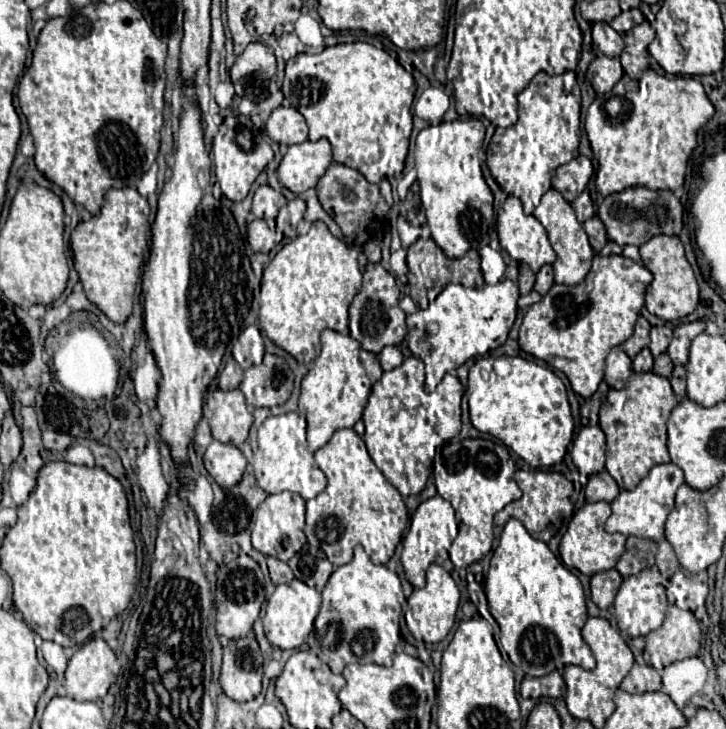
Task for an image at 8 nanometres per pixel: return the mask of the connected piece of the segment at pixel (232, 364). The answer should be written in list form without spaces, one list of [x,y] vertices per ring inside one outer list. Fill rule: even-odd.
[[[231,358],[225,364],[223,372],[219,374],[219,388],[221,390],[233,390],[233,388],[237,388],[241,384],[241,380],[243,380],[243,368]]]

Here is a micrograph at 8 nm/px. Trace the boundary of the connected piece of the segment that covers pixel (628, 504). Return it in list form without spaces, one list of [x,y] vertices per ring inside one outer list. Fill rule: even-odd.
[[[659,464],[651,468],[651,472],[639,482],[635,490],[621,490],[621,494],[611,502],[613,514],[605,522],[605,530],[611,534],[619,532],[625,536],[639,536],[649,540],[663,538],[665,520],[675,506],[675,492],[683,482],[683,472],[675,464]]]

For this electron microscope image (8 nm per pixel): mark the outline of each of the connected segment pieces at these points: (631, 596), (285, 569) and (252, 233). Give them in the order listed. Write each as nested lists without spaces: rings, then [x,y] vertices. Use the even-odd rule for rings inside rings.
[[[647,568],[635,576],[629,576],[621,584],[615,604],[613,604],[613,614],[617,618],[617,626],[619,626],[621,634],[623,636],[629,634],[629,638],[647,636],[651,630],[657,630],[663,624],[665,610],[667,610],[667,596],[665,596],[665,588],[661,584],[661,574],[657,568]]]
[[[267,558],[267,566],[269,566],[269,576],[271,576],[273,584],[281,584],[281,582],[291,582],[293,580],[293,572],[285,562],[281,562],[277,558]]]
[[[253,220],[247,226],[249,245],[253,252],[269,253],[276,245],[275,231],[272,231],[265,220]]]

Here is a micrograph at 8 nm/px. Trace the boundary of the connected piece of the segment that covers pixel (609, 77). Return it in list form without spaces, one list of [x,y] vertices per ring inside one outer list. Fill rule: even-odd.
[[[599,54],[589,64],[589,70],[587,70],[587,78],[593,84],[595,92],[599,94],[609,92],[621,80],[621,76],[623,76],[623,68],[621,68],[619,58],[609,58],[603,54]]]

